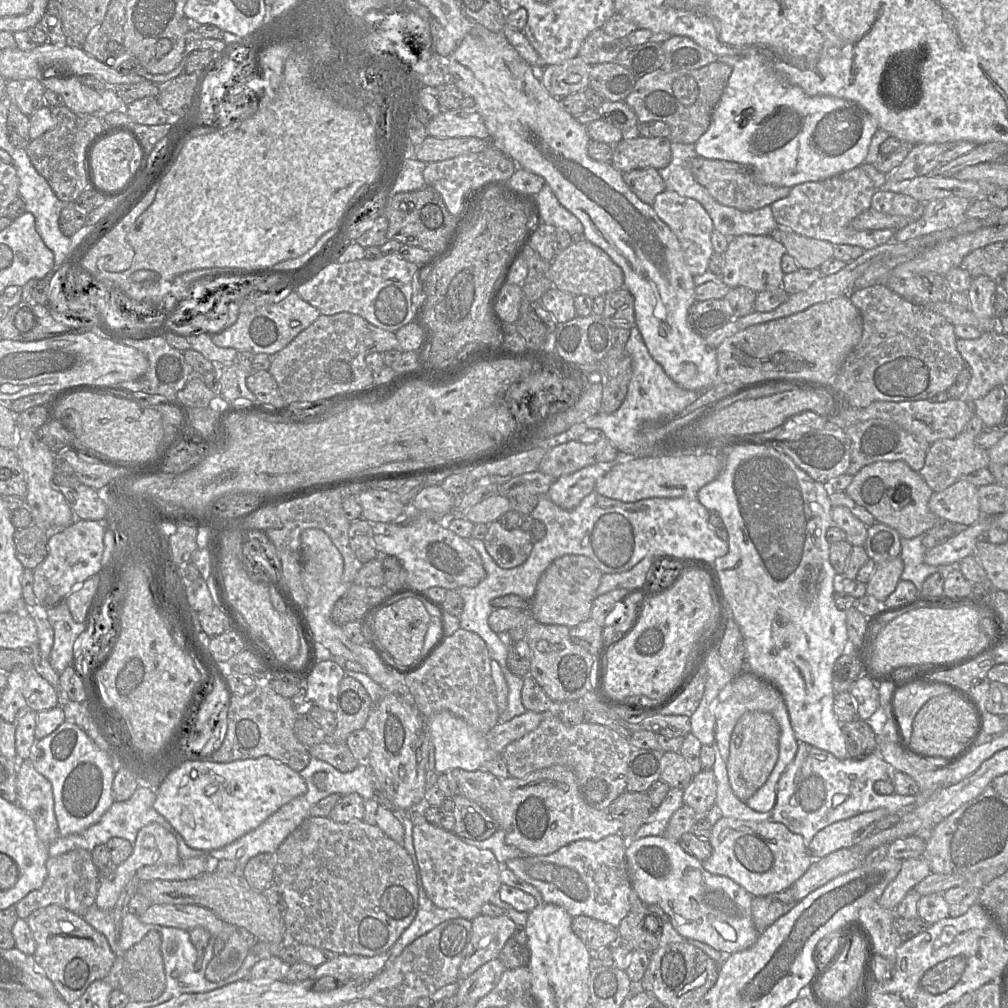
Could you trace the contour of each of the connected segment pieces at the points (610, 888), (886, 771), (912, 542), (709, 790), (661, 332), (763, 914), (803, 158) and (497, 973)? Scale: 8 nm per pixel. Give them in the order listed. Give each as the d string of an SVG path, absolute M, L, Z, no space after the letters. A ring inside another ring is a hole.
M621 834L599 841L577 840L548 855L510 859L505 867L534 886L545 903L562 907L572 917L584 915L618 928L631 910L631 882L626 860L628 840Z
M798 742L796 756L777 784L772 822L782 823L792 833L801 835L807 847L820 830L837 821L881 807L891 807L893 803L913 804L916 796L880 795L874 791L873 785L878 780L893 783L893 771L897 770L883 760L878 749L862 760L840 760L827 751Z
M925 534L914 538L901 537L900 557L904 564L901 580L912 582L916 586L918 593L922 592L922 586L927 577L933 573L945 571L945 568L949 568L931 566L924 561L927 551L922 543L924 536Z
M702 770L692 777L683 792L683 804L691 807L698 817L705 817L715 805L717 784L712 770Z
M482 25L476 26L472 33L466 35L455 50L447 57L447 71L448 79L459 88L462 94L473 98L476 104L476 111L483 119L491 143L513 160L518 167L542 177L545 183L551 188L559 203L581 222L585 240L603 250L622 270L624 276L623 286L634 298L635 326L639 329L644 343L653 359L662 366L666 374L675 383L684 389L704 391L715 385L719 381L716 349L708 346L705 342L705 338L694 332L687 322L688 310L696 302L696 285L694 283L694 276L685 263L681 244L673 231L658 217L653 207L643 203L624 183L622 179L623 173L615 169L611 163L598 162L589 157L588 146L591 139L587 133L586 127L561 107L559 99L549 94L540 81L538 71L520 56L517 50L510 45L501 33L491 32Z
M791 887L781 892L753 897L751 914L755 929L762 933L777 919L788 913L797 902Z
M762 56L739 58L713 111L707 131L696 141L695 150L704 159L720 159L750 166L757 181L774 186L822 181L860 167L878 126L860 105L832 96L810 96L801 87L789 83Z
M495 958L480 966L465 980L457 981L459 982L458 1004L476 1004L498 984L505 970L500 959Z

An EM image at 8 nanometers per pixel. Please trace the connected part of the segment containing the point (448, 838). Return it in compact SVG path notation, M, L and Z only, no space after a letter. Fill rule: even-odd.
M422 806L406 812L413 823L413 843L426 895L438 908L455 909L462 918L473 920L481 914L482 906L498 893L502 885L501 864L492 851L466 844L453 831L426 821Z

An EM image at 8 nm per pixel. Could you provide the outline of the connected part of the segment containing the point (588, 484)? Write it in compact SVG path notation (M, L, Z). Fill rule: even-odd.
M613 462L597 463L563 475L553 481L547 495L560 508L571 510L595 490L596 481L611 469L612 464Z

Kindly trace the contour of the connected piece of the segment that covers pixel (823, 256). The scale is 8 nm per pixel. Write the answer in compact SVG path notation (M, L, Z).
M778 227L771 235L783 244L787 254L794 258L800 268L819 268L828 259L833 258L834 245L825 241L801 234L797 234L788 228Z

